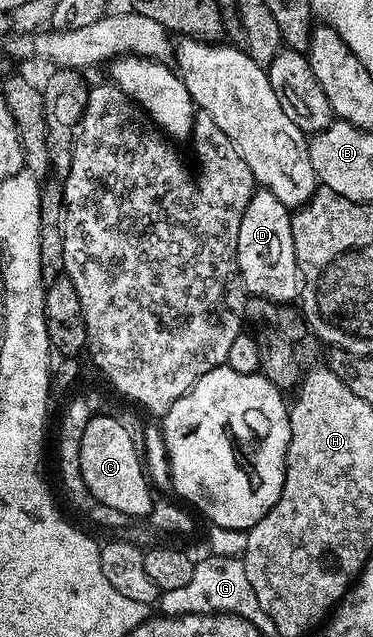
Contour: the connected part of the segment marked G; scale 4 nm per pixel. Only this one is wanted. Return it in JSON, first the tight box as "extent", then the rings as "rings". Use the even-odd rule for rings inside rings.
{"extent":[160,557,259,616],"rings":[[[241,557],[198,558],[192,577],[181,588],[163,590],[160,594],[161,613],[166,616],[183,614],[241,614],[254,616],[259,613],[258,601],[248,584],[248,572],[244,572]]]}

